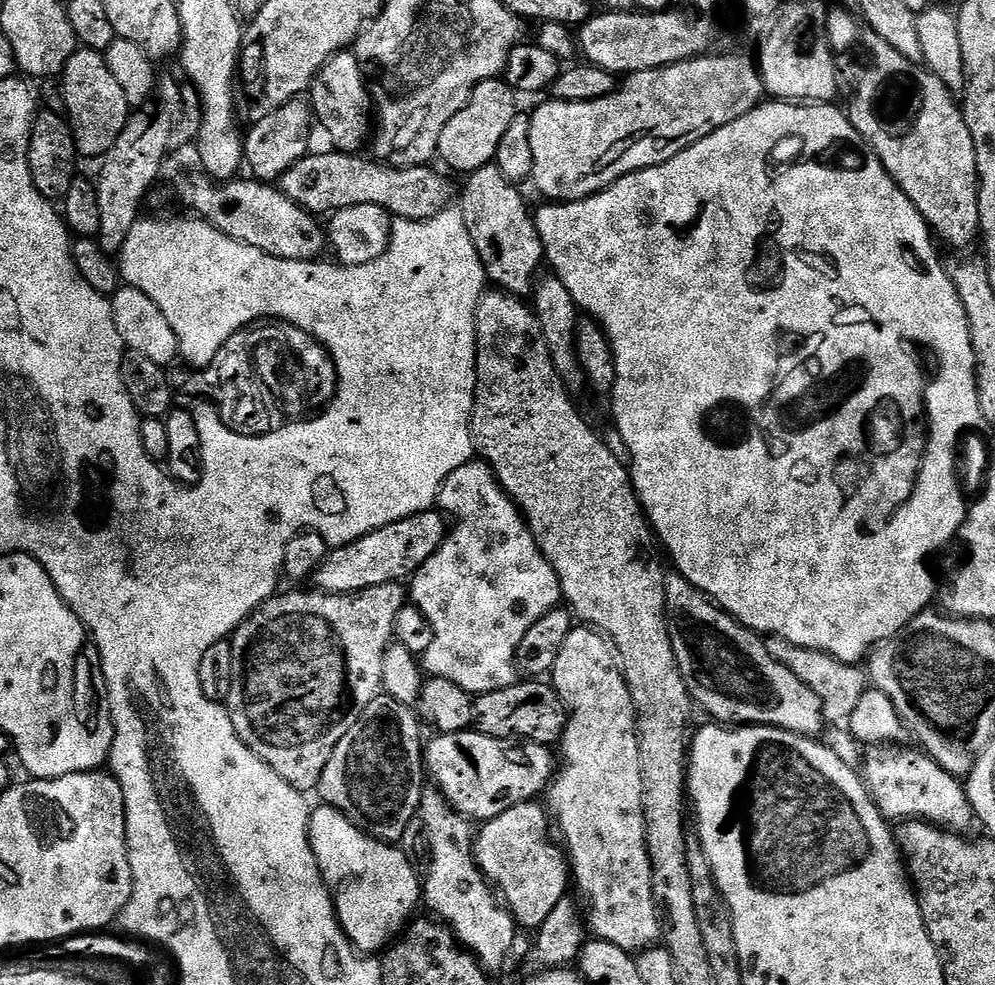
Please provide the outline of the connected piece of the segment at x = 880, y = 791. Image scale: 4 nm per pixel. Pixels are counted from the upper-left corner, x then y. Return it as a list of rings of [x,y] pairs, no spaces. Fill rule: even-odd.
[[[888,746],[883,750],[869,751],[872,753],[862,767],[862,775],[876,809],[889,822],[927,820],[938,828],[947,828],[958,834],[967,833],[967,828],[974,824],[974,813],[965,785],[957,777],[942,770],[938,762],[934,762],[923,751],[899,752],[900,750],[899,747]]]

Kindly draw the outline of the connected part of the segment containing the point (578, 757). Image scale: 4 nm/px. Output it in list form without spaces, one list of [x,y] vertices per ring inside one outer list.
[[[587,626],[573,627],[570,638],[566,638],[566,642],[558,654],[558,662],[554,662],[550,673],[550,683],[562,698],[565,708],[568,709],[568,725],[564,728],[564,738],[558,745],[562,763],[559,765],[556,775],[553,776],[552,783],[546,789],[546,797],[548,796],[546,808],[554,821],[555,827],[556,824],[560,827],[561,838],[559,837],[559,839],[562,841],[570,861],[570,876],[574,881],[575,891],[577,888],[581,896],[579,896],[579,899],[581,901],[584,899],[588,903],[588,920],[586,919],[586,924],[590,929],[591,935],[598,940],[614,942],[618,946],[622,946],[622,950],[636,954],[641,950],[653,947],[661,939],[662,917],[656,911],[656,899],[652,889],[652,863],[646,846],[646,822],[644,821],[644,807],[642,806],[642,766],[640,765],[640,755],[638,754],[634,702],[630,696],[628,684],[624,681],[624,673],[618,663],[618,656],[614,651],[613,645],[595,628]]]

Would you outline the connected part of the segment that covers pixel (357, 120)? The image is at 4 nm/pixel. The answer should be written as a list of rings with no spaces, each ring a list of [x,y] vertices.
[[[345,50],[328,59],[319,77],[312,81],[311,96],[310,107],[315,123],[324,127],[325,134],[332,139],[331,147],[335,151],[356,154],[361,151],[360,147],[364,143],[364,147],[369,143],[370,113],[374,105],[371,95],[366,91],[366,77],[355,51]]]

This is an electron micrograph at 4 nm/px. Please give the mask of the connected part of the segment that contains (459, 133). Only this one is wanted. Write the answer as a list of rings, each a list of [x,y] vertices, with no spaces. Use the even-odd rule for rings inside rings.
[[[503,79],[484,80],[470,94],[466,106],[446,122],[442,138],[438,138],[436,151],[439,159],[444,159],[445,169],[471,174],[493,163],[498,154],[498,146],[506,134],[510,122],[514,122],[518,111],[517,93]]]

